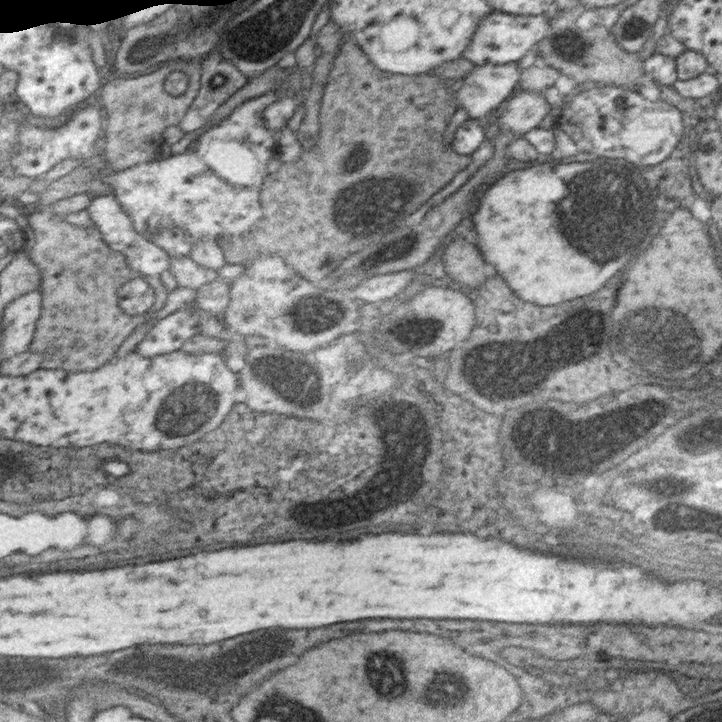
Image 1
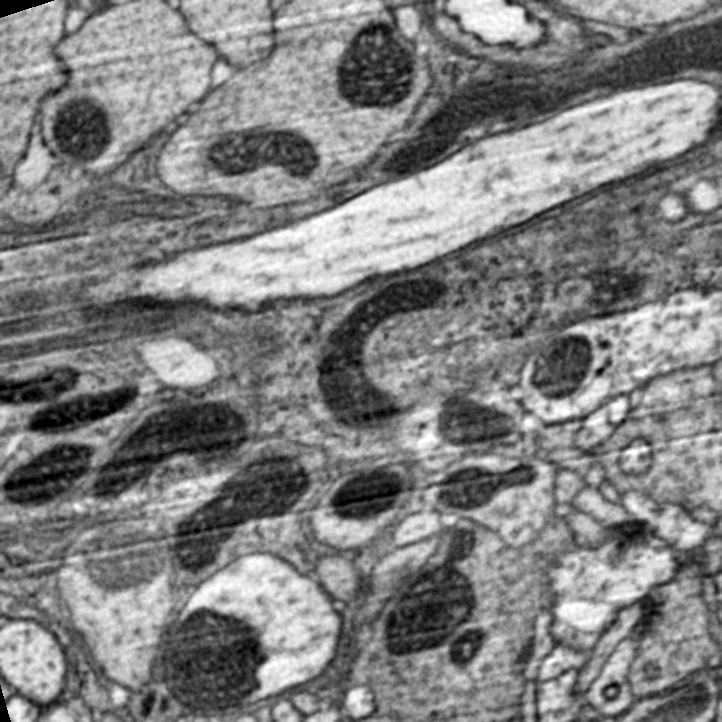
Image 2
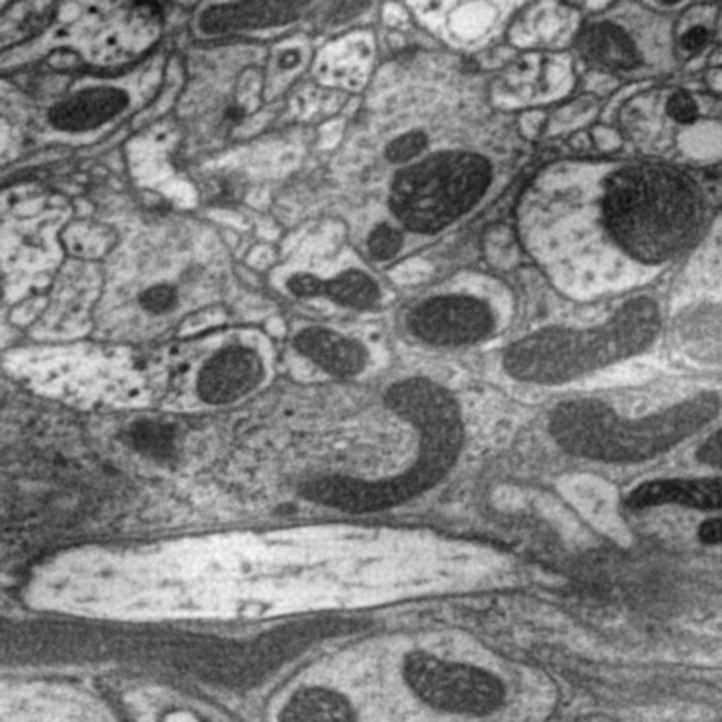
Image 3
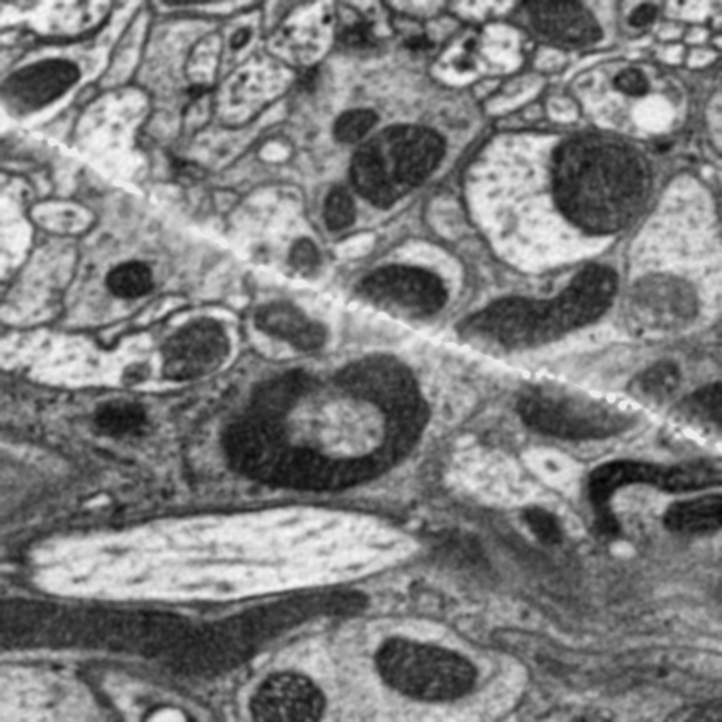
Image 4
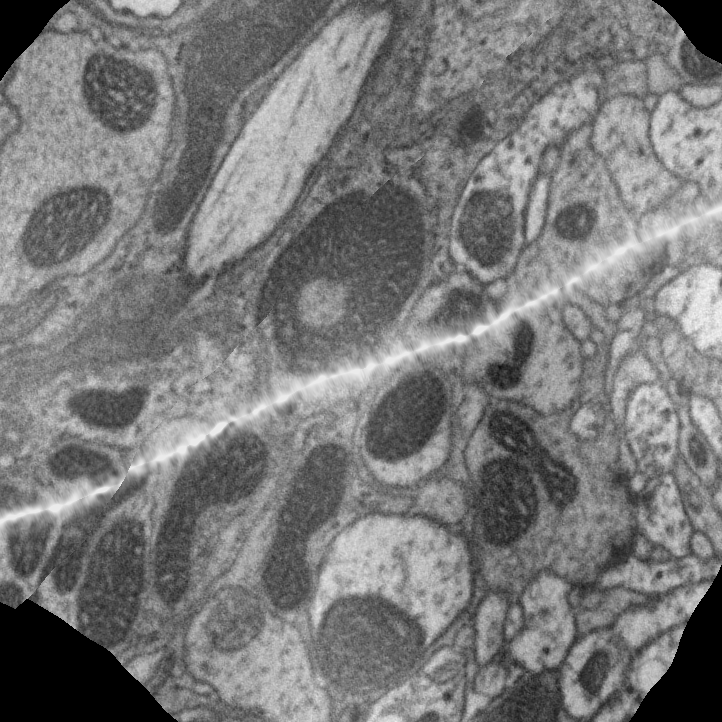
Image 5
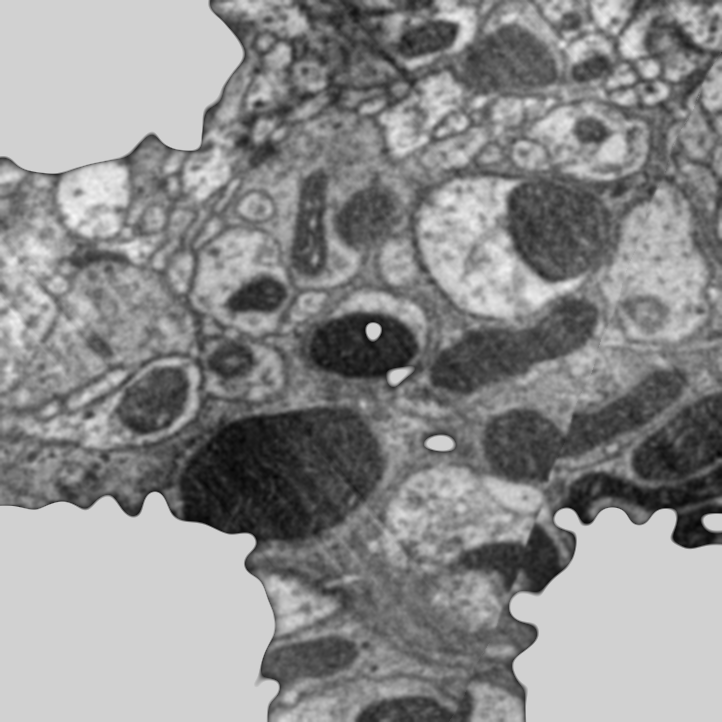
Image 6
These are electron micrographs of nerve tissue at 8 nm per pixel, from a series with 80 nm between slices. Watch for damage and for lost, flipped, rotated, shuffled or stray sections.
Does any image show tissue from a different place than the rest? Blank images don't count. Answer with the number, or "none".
none

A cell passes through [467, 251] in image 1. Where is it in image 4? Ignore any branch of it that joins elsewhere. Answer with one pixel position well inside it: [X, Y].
[445, 215]

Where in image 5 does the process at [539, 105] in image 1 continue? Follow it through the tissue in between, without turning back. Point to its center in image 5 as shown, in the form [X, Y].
[488, 617]

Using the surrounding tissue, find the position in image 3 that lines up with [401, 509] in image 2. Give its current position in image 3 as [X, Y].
[432, 295]

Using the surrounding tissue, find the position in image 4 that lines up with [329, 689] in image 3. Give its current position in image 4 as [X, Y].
[300, 669]

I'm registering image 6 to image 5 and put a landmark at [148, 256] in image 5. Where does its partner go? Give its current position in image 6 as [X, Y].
[381, 640]

